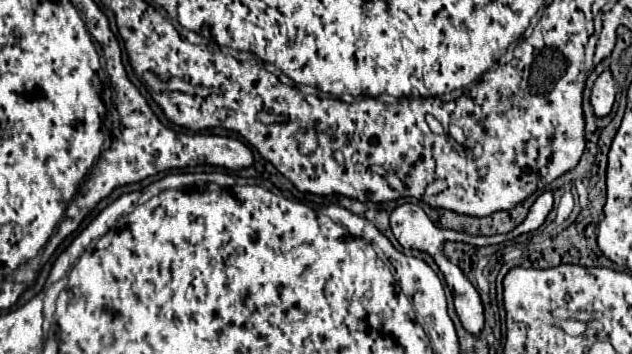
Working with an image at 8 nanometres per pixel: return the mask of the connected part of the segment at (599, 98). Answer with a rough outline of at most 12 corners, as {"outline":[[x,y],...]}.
{"outline":[[600,73],[592,87],[590,103],[598,117],[612,111],[612,73]]}

